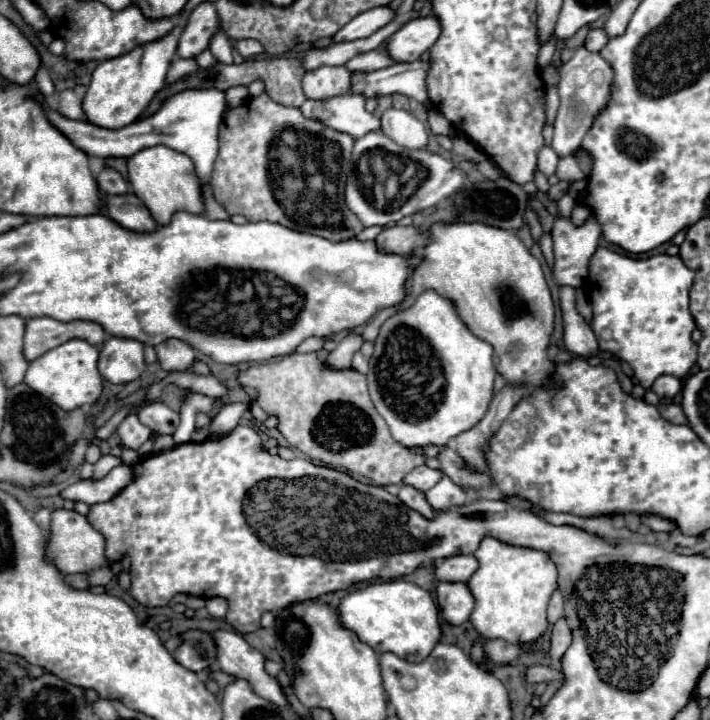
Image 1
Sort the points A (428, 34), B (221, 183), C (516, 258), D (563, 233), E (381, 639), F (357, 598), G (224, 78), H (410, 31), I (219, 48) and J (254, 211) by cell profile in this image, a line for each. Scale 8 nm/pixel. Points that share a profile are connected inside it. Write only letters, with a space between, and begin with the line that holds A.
A H
B J
C
D
E F
G
I

